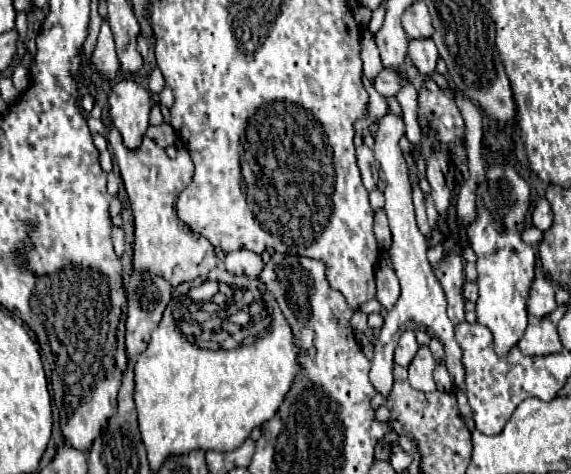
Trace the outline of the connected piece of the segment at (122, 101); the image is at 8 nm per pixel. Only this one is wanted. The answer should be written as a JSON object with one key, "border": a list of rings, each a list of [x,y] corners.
{"border":[[[120,80],[110,94],[110,124],[122,136],[126,148],[136,150],[148,130],[150,92],[132,80]]]}

